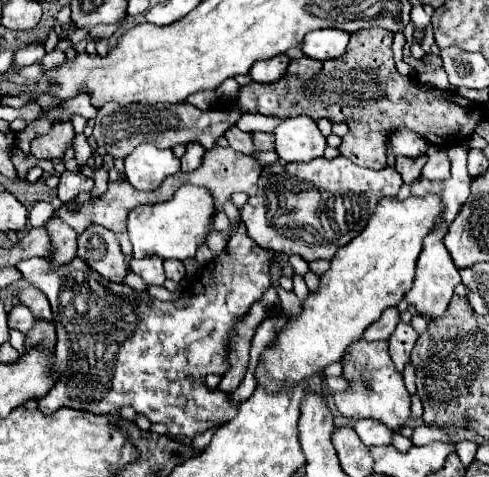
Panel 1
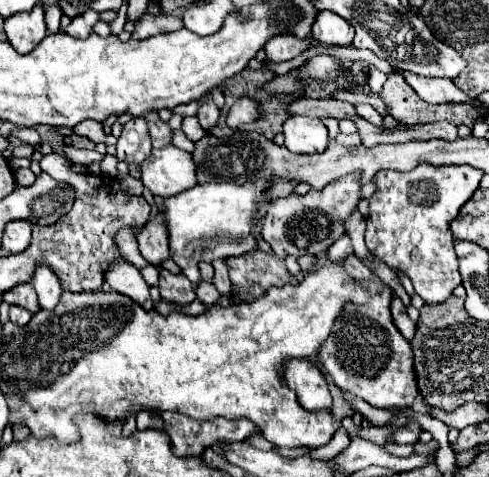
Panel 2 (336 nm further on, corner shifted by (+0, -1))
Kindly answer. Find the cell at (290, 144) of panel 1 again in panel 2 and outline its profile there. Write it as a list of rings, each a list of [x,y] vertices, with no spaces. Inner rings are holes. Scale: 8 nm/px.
[[[288,117],[284,121],[284,137],[284,145],[300,155],[322,153],[328,145],[328,129],[320,119],[310,117]]]

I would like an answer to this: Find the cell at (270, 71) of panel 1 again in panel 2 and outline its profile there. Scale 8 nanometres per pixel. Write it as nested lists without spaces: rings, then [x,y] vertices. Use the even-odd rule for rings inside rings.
[[[278,35],[278,37],[272,37],[264,45],[266,59],[272,63],[282,63],[282,61],[294,59],[296,55],[300,55],[306,49],[308,49],[308,43],[298,41],[294,35]]]

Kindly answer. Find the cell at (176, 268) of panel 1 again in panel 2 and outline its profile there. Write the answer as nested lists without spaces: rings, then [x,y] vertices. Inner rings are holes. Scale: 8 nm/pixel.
[[[160,269],[160,295],[164,301],[174,301],[178,305],[186,305],[196,299],[194,285],[182,273],[174,275],[166,269]]]

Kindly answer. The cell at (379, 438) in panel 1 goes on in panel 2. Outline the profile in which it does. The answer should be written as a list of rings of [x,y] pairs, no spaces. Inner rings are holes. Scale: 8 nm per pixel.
[[[400,427],[400,429],[396,429],[392,433],[392,441],[398,443],[398,445],[414,445],[416,439],[418,439],[418,435],[420,435],[420,431],[422,431],[420,427],[418,427],[418,433],[412,431],[412,429],[408,429],[408,427]]]

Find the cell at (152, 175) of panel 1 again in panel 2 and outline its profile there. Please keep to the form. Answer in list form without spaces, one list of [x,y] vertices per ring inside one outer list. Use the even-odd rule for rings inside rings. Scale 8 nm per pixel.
[[[168,145],[152,149],[152,155],[140,163],[140,179],[152,195],[172,197],[196,185],[196,167],[190,153]]]

